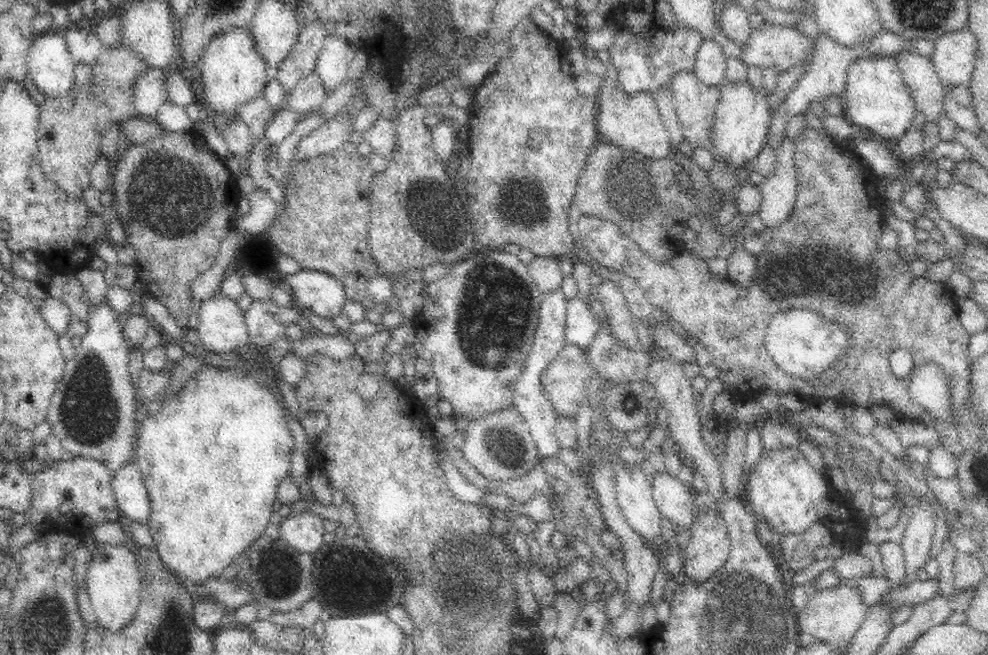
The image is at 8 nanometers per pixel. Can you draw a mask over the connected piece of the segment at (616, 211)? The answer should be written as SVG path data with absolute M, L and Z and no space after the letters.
M601 139L596 148L588 155L584 165L584 170L580 173L576 194L569 212L569 231L573 238L573 250L571 257L573 259L587 261L591 268L596 268L591 261L587 250L579 240L577 224L581 216L596 217L598 219L610 221L620 229L625 235L628 235L643 253L646 253L650 259L656 263L671 263L671 260L684 251L681 244L681 234L688 226L688 220L692 216L698 215L703 222L705 217L709 219L713 215L717 218L717 213L722 209L723 204L728 197L721 193L719 189L714 187L714 183L708 178L708 171L702 170L698 165L691 162L687 163L687 172L691 176L691 184L695 190L694 200L686 197L686 193L682 193L678 184L676 184L676 168L681 163L679 158L668 158L667 160L656 161L648 158L636 151L630 151L616 145L612 145Z

